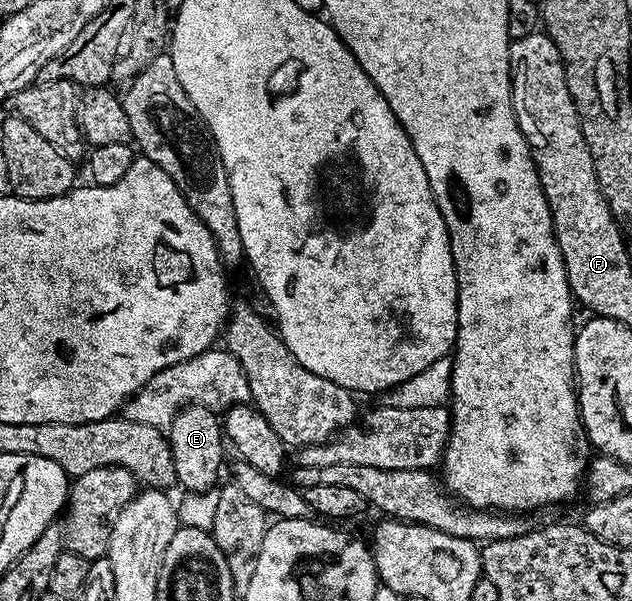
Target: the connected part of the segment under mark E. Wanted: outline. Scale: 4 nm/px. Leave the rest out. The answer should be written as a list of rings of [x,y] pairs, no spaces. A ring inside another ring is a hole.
[[[188,405],[178,411],[168,426],[167,437],[173,453],[176,485],[182,486],[182,491],[195,494],[203,494],[206,490],[214,489],[218,485],[221,461],[225,458],[225,450],[227,451],[226,443],[223,441],[222,419],[205,406]]]

